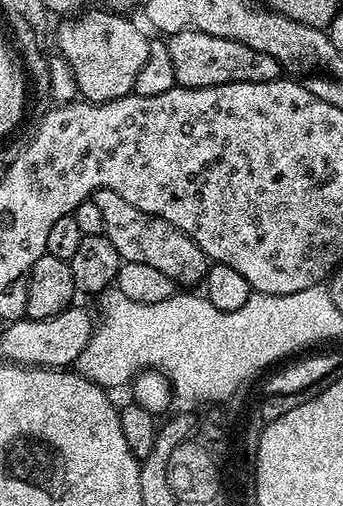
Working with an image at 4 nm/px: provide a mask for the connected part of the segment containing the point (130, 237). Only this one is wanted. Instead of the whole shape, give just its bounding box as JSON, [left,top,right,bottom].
[90,189,210,287]

